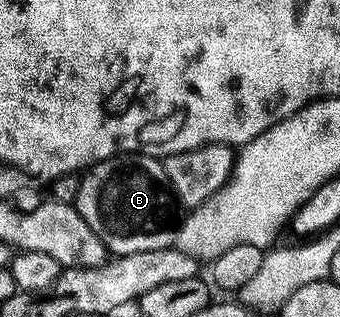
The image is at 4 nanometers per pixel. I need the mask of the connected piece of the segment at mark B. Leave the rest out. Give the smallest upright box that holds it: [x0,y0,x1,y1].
[75,155,178,257]

